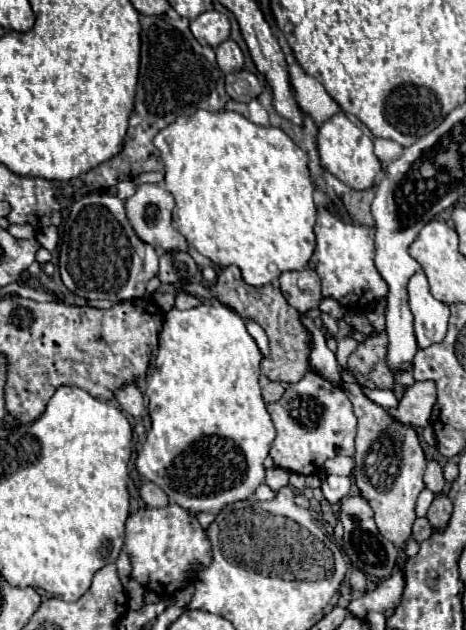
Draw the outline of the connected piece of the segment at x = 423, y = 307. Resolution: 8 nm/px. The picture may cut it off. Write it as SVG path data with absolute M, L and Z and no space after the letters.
M423 270L415 272L409 280L409 308L415 316L415 336L419 348L427 348L445 338L449 308L431 296Z

